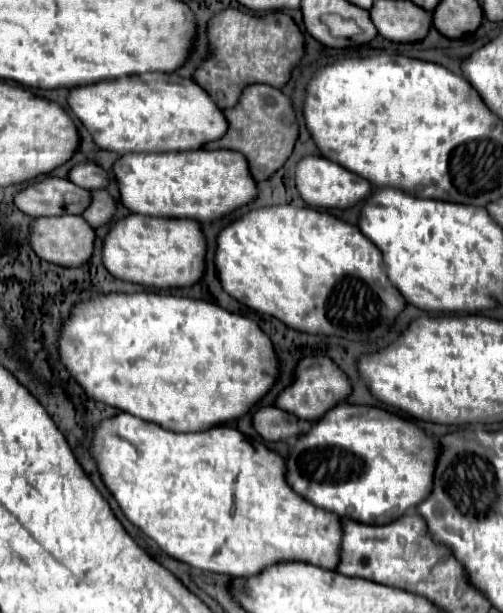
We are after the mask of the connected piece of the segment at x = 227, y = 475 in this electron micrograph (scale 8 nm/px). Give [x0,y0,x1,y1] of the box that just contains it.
[92,413,340,577]

